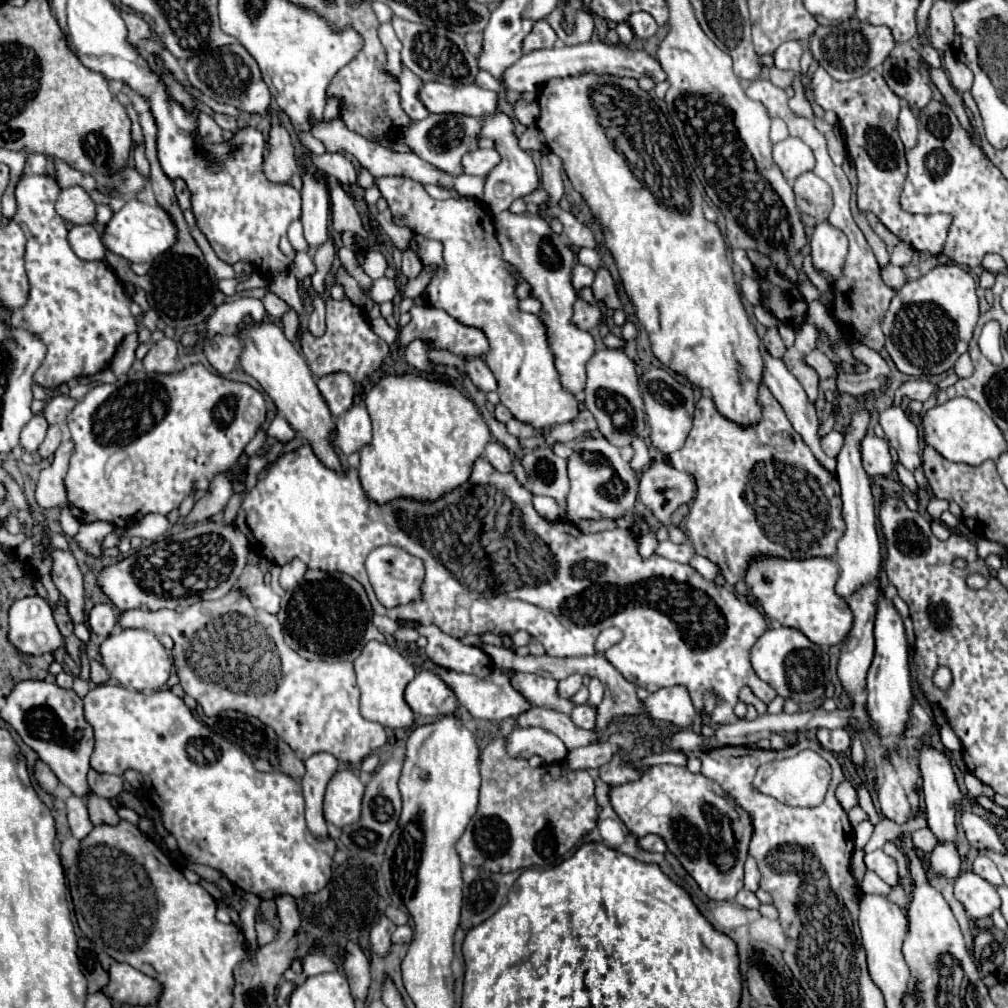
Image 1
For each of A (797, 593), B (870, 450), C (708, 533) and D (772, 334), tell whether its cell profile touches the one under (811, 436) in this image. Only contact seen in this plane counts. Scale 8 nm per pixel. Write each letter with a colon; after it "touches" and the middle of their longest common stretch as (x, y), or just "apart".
A: apart
B: apart
C: touches (795, 430)
D: touches (770, 353)

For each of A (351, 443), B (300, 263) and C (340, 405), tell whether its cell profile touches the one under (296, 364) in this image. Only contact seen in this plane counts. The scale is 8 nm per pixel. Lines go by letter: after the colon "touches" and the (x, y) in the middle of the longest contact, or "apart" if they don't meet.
A: touches (333, 438)
B: apart
C: touches (324, 398)

